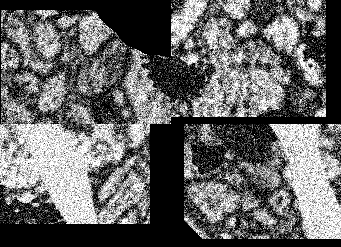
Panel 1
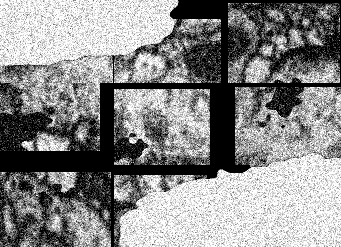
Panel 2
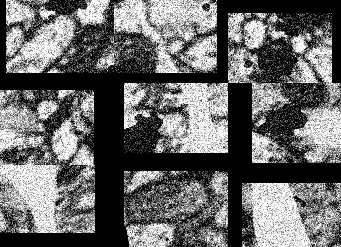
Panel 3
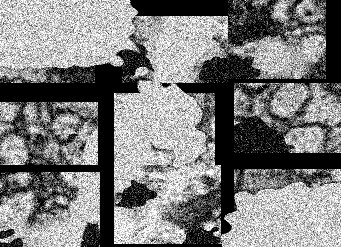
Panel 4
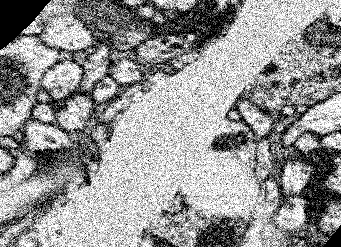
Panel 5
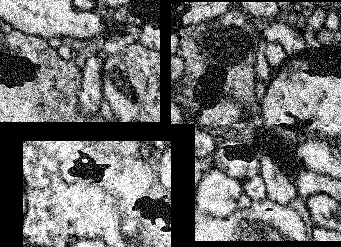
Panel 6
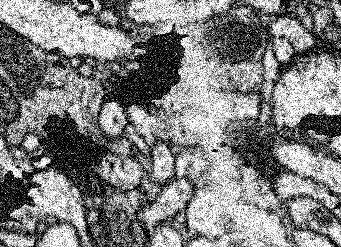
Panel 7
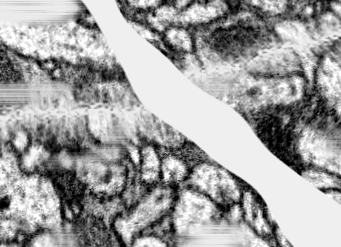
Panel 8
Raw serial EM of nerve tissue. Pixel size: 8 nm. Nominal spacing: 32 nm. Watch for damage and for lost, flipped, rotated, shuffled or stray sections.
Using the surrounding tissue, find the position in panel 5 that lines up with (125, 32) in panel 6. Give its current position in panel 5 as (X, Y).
(263, 166)

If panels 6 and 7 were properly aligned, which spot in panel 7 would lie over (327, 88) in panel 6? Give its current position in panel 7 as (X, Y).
(335, 83)

